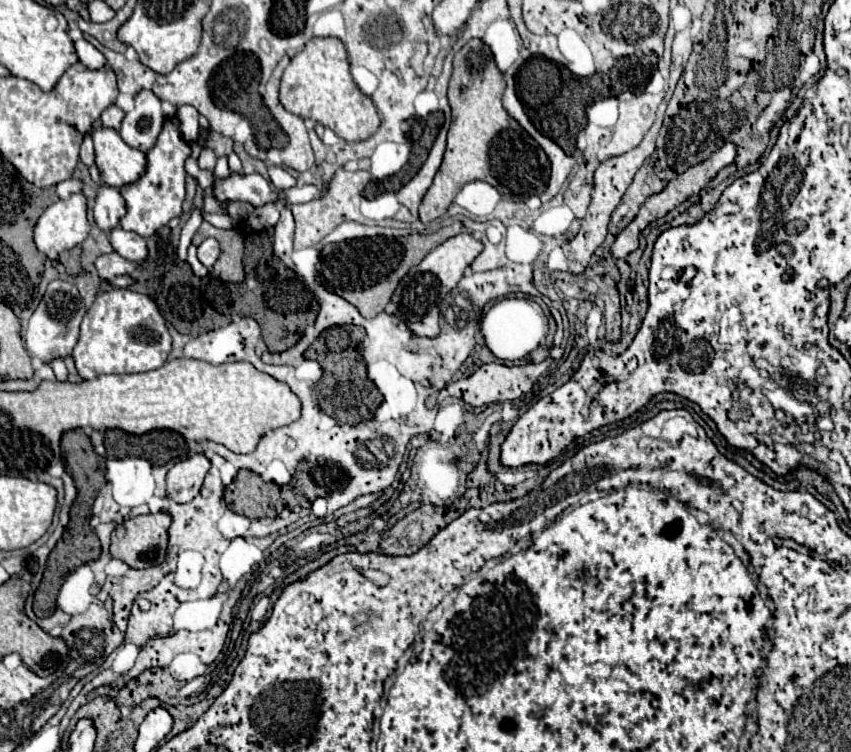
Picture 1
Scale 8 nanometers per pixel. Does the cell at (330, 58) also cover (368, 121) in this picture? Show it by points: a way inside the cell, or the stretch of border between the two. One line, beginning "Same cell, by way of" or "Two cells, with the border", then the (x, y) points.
Same cell, by way of (338, 95)

